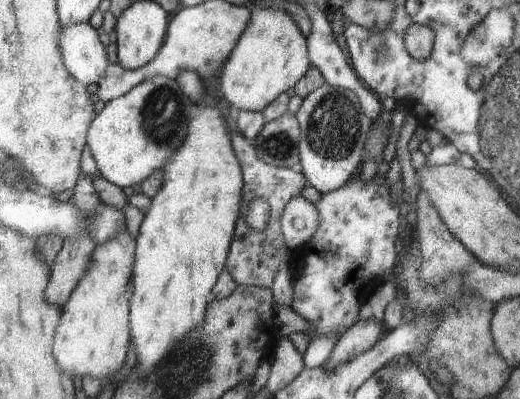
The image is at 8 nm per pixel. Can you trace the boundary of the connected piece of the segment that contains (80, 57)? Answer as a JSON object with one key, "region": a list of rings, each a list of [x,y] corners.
{"region":[[[91,23],[61,25],[60,48],[64,66],[83,87],[98,86],[109,67],[107,51]]]}

